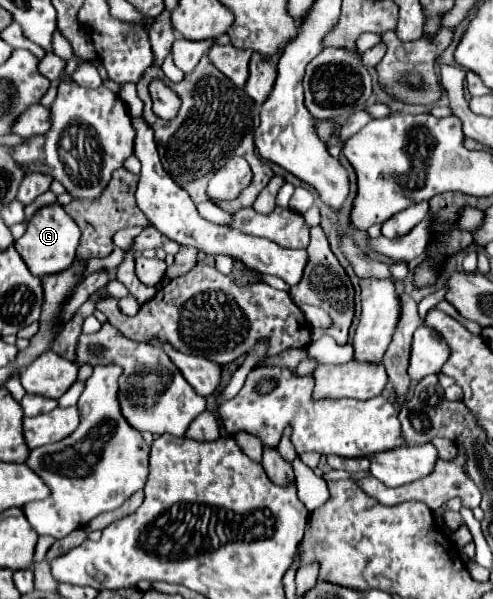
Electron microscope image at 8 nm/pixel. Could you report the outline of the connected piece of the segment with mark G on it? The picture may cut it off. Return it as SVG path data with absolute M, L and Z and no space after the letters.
M54 203L38 209L36 215L28 221L26 233L16 241L16 251L22 255L32 275L46 277L72 267L76 257L76 247L80 245L80 235L82 233L78 225L72 221L72 217L68 217L68 213L58 203Z

